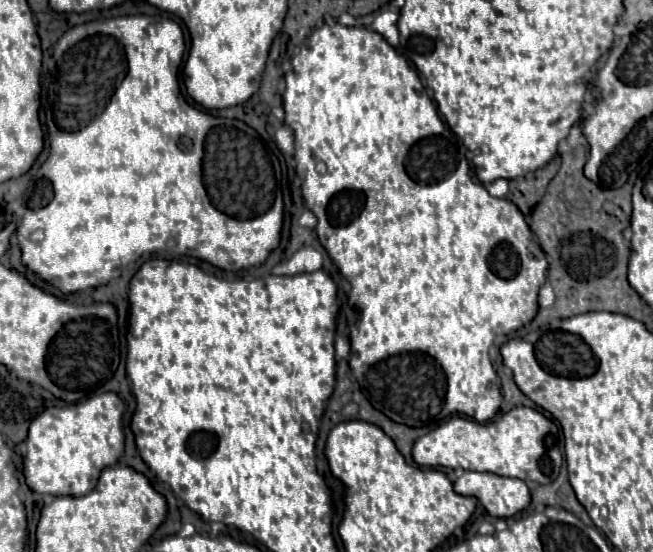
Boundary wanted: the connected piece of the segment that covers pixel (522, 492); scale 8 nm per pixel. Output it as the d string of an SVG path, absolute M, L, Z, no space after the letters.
M465 471L455 483L455 493L475 497L491 517L511 517L531 501L529 489L521 479L507 479L495 473Z

